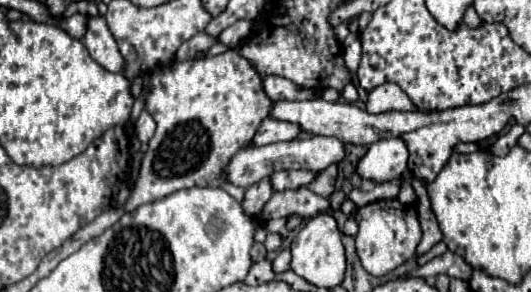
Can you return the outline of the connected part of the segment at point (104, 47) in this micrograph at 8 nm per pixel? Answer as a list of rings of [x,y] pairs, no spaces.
[[[103,16],[89,18],[89,28],[87,28],[87,34],[83,38],[83,44],[89,50],[91,58],[95,62],[99,62],[105,70],[115,72],[115,74],[125,72],[125,58],[121,56],[117,42],[113,40],[111,32],[107,30]]]

